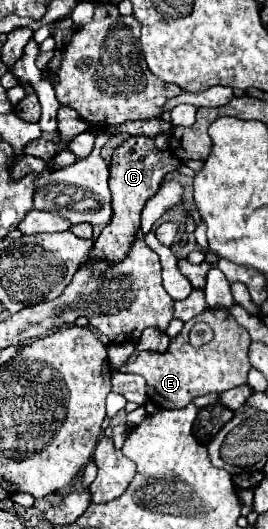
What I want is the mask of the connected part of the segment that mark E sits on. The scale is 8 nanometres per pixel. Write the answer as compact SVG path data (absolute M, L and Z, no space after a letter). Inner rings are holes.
M209 308L197 318L185 322L185 328L177 340L171 340L171 350L167 354L157 354L157 352L139 352L135 362L127 362L121 372L131 372L139 374L147 380L147 394L149 398L161 406L161 408L185 408L187 404L193 402L193 398L211 394L211 392L225 392L235 386L245 384L245 378L251 370L249 358L247 358L247 348L251 344L249 334L245 328L241 328L235 318L217 308ZM197 322L207 322L213 324L213 334L215 338L209 344L203 344L199 348L191 346L189 342L189 332L193 324Z

